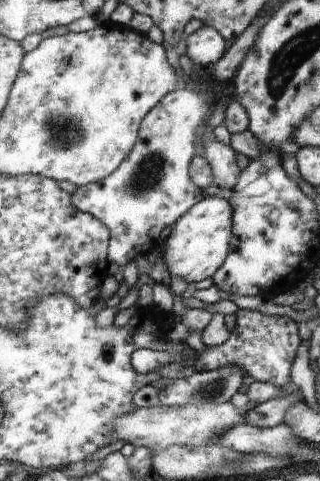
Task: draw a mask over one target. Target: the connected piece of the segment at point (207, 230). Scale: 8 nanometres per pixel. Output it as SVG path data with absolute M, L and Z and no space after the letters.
M206 196L174 227L160 258L171 275L183 277L188 284L212 278L230 252L233 210L224 197Z

